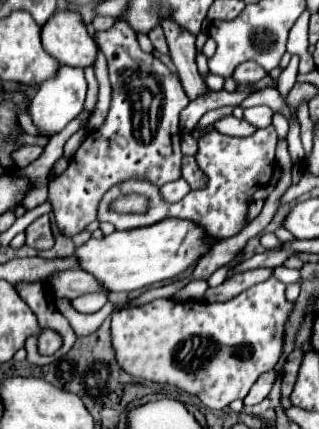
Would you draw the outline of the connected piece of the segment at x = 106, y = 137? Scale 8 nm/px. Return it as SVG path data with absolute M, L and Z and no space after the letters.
M117 19L109 31L97 33L95 39L109 59L113 93L105 123L89 131L67 171L49 185L55 221L67 237L81 233L87 223L97 219L99 201L113 185L141 177L161 187L181 177L183 153L175 141L181 137L179 113L187 107L187 95L177 73L169 71L153 53L141 51L133 27L123 19Z

